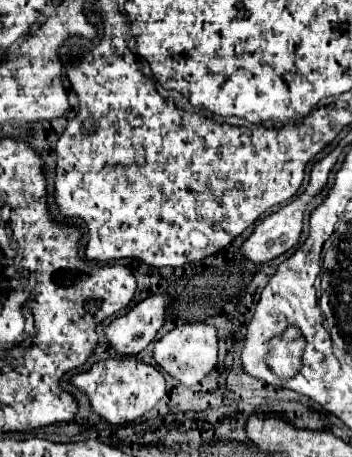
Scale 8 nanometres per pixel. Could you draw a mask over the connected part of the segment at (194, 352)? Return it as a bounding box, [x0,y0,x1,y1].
[153,322,217,386]

